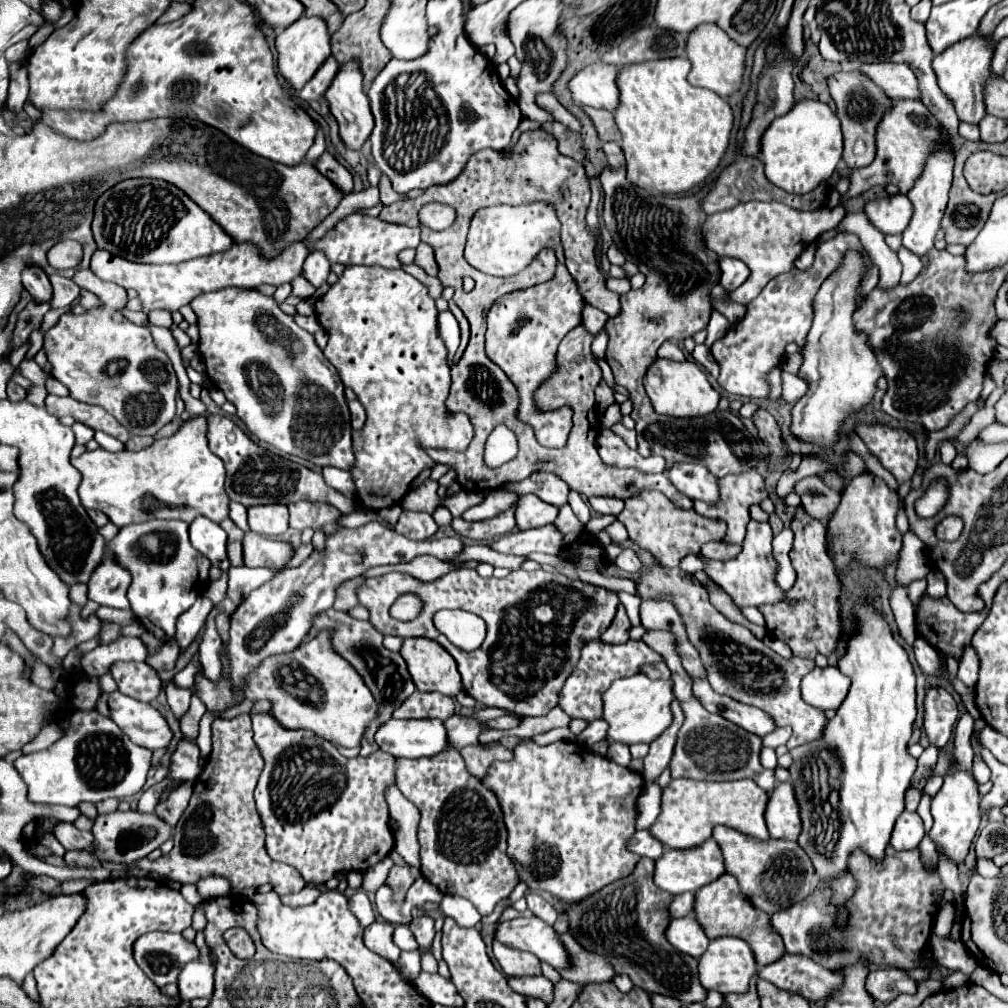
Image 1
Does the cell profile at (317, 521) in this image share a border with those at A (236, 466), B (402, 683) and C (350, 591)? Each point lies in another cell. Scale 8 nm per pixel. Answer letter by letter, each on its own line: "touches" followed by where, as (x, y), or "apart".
A: touches (318, 502)
B: apart
C: apart

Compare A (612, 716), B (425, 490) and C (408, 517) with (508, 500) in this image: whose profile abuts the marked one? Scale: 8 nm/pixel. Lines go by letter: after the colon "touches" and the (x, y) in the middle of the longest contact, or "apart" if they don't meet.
A: apart
B: apart
C: apart

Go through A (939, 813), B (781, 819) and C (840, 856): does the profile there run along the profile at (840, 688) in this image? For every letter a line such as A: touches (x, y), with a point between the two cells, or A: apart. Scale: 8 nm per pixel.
A: apart
B: apart
C: touches (848, 687)

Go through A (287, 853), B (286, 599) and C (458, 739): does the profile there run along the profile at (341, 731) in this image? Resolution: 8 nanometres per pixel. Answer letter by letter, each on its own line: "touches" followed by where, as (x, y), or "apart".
A: touches (300, 729)
B: touches (268, 657)
C: apart

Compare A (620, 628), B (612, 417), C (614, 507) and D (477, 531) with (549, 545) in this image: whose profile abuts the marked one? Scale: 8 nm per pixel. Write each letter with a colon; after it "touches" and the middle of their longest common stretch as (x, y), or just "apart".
A: apart
B: apart
C: apart
D: touches (502, 536)

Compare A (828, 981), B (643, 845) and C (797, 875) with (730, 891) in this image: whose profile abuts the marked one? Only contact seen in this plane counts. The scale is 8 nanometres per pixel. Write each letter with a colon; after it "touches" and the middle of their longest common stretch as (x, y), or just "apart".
A: touches (772, 961)
B: apart
C: touches (746, 896)

